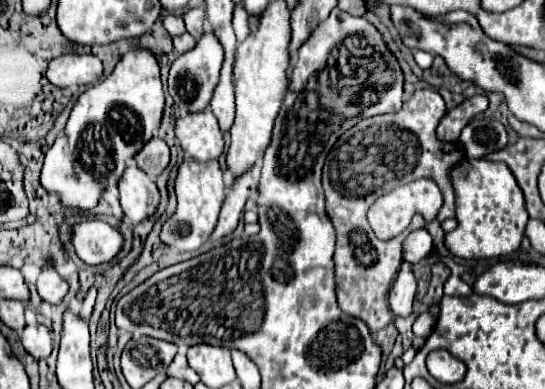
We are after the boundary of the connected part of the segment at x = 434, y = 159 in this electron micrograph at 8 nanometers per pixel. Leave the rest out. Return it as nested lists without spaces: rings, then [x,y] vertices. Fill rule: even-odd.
[[[418,89],[408,101],[404,101],[398,113],[376,115],[362,119],[348,129],[332,147],[324,163],[322,185],[326,193],[326,213],[336,229],[336,295],[344,313],[362,319],[370,333],[386,327],[394,315],[388,307],[386,293],[402,263],[402,241],[414,229],[424,227],[422,215],[416,215],[406,231],[396,239],[380,241],[368,225],[368,207],[398,185],[408,185],[418,179],[434,179],[442,187],[444,205],[438,211],[438,221],[454,217],[454,191],[448,183],[448,171],[460,159],[464,149],[460,143],[440,143],[436,139],[436,127],[446,113],[444,99],[432,89]]]

